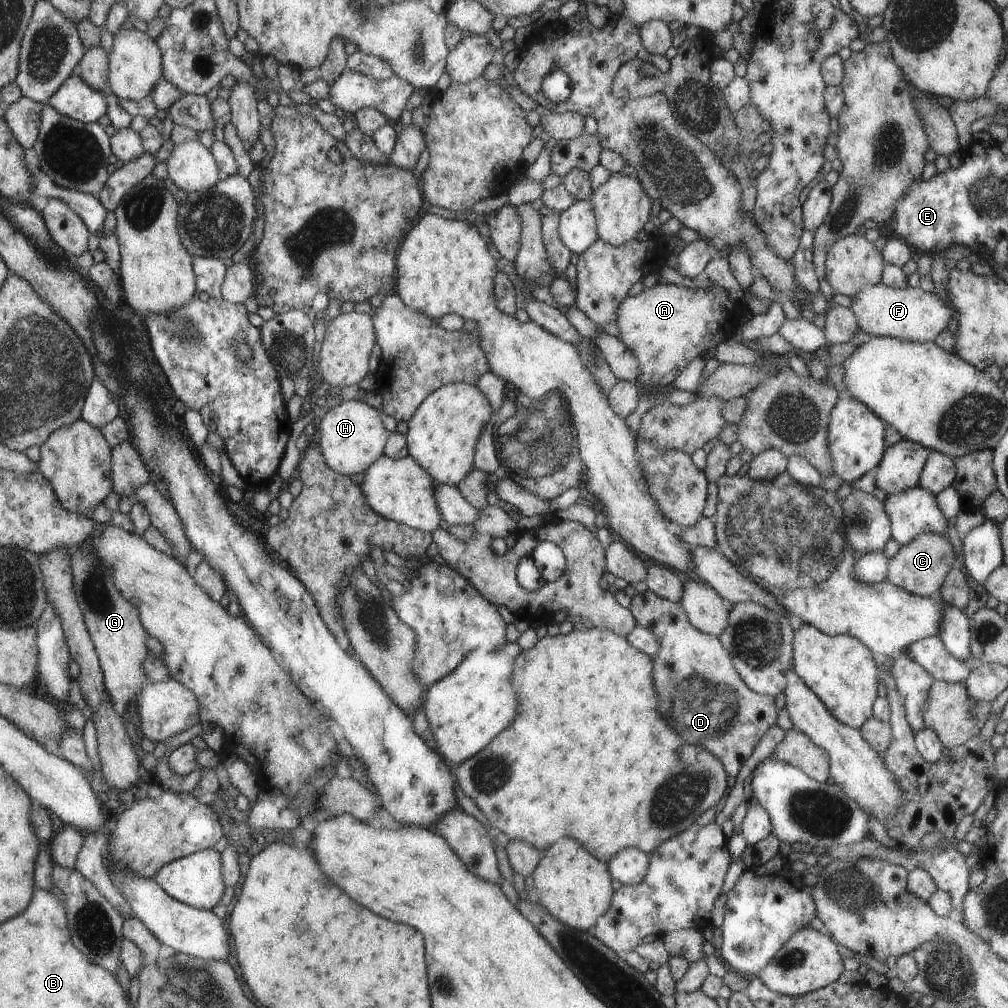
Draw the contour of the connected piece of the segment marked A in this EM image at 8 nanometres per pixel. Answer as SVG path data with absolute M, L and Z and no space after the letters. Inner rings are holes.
M656 283L651 288L645 288L635 296L627 296L618 308L618 318L615 320L619 330L617 338L630 350L637 359L640 373L636 379L639 387L666 389L671 387L673 380L695 358L705 356L709 348L715 348L734 334L738 329L744 304L740 297L733 297L721 286L714 283L707 288L684 288L673 284Z

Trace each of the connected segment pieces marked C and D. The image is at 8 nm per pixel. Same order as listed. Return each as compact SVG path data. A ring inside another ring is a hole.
M935 533L922 534L909 544L900 546L898 552L888 560L884 580L915 596L931 597L936 595L942 586L943 579L950 571L951 562L953 548L945 536L937 536Z
M647 590L636 592L631 599L630 611L637 624L647 627L659 641L657 656L653 658L654 670L651 678L658 694L658 712L662 713L666 724L675 728L683 742L708 750L722 761L722 767L729 776L735 777L741 764L751 756L755 744L765 734L765 730L775 724L777 708L771 706L771 696L753 692L738 675L733 658L723 648L718 637L701 632L689 621L685 609L679 602L671 602Z

